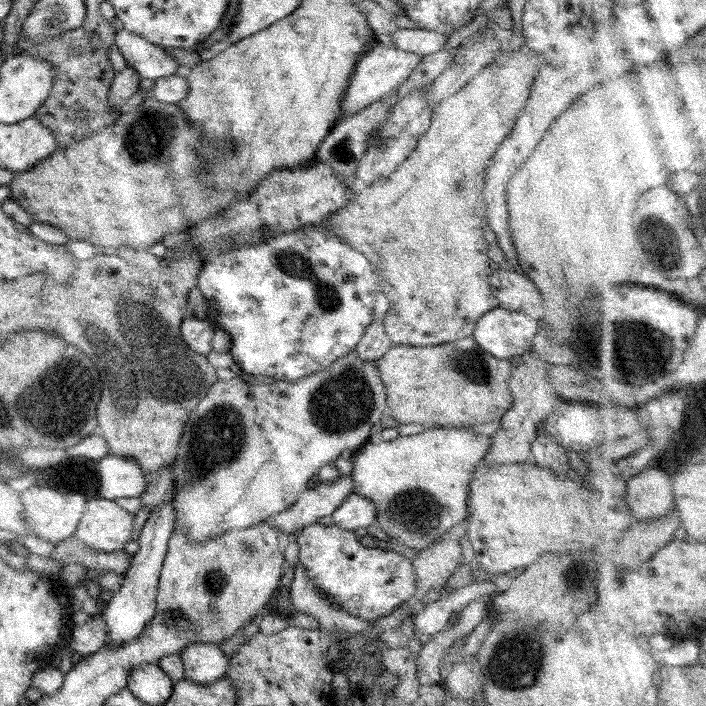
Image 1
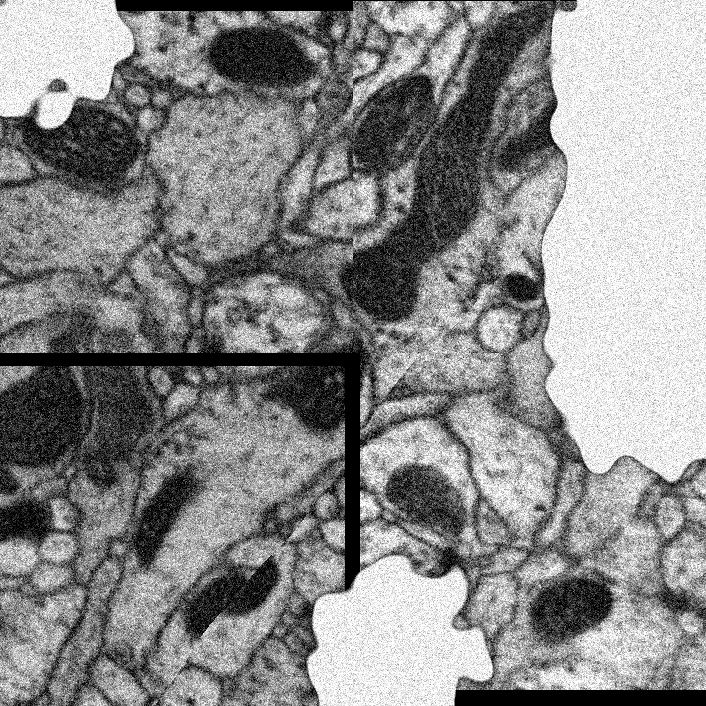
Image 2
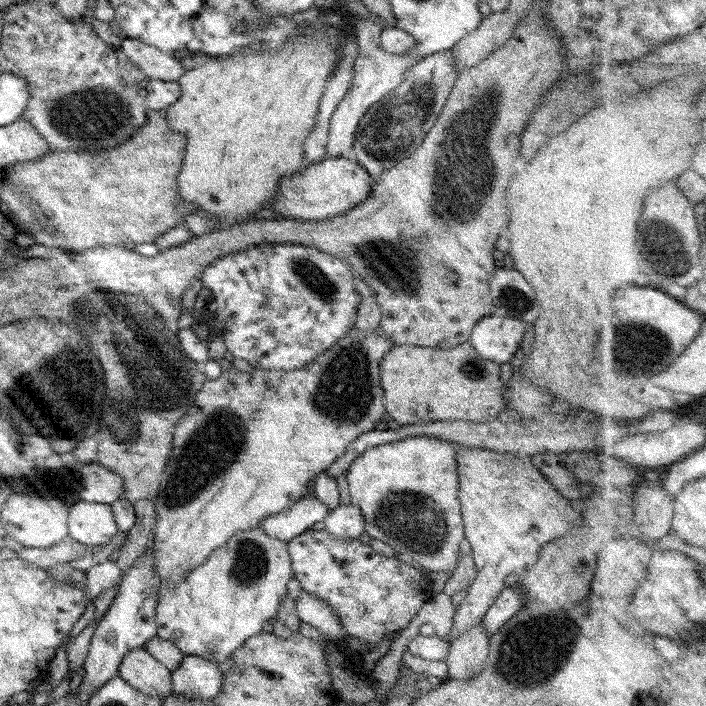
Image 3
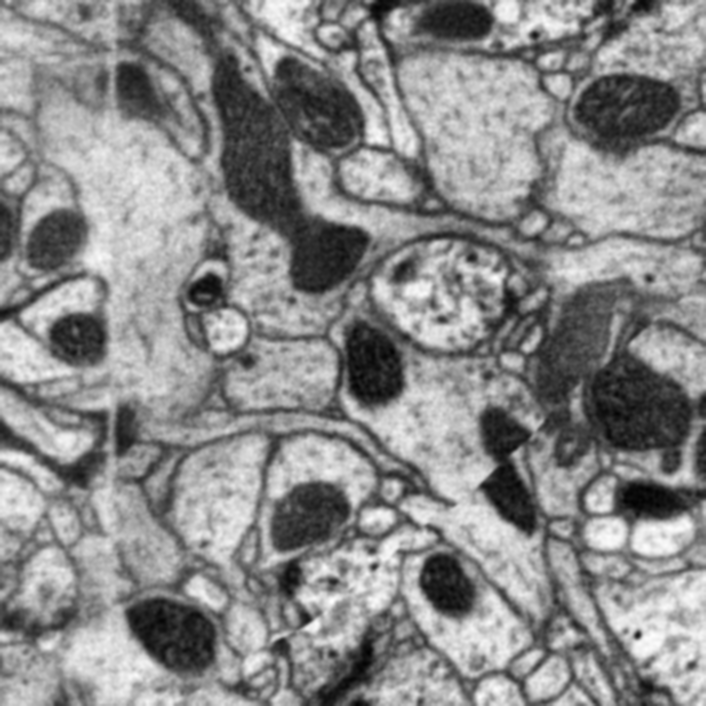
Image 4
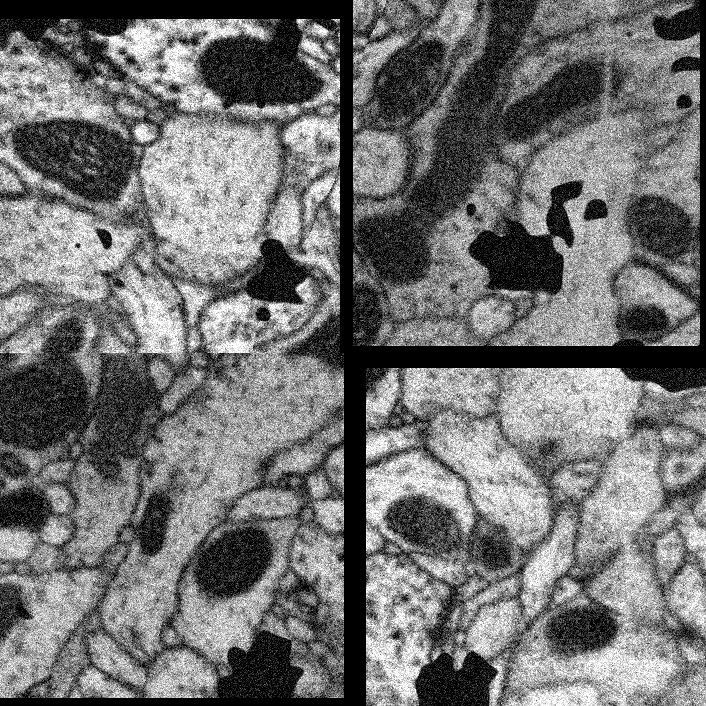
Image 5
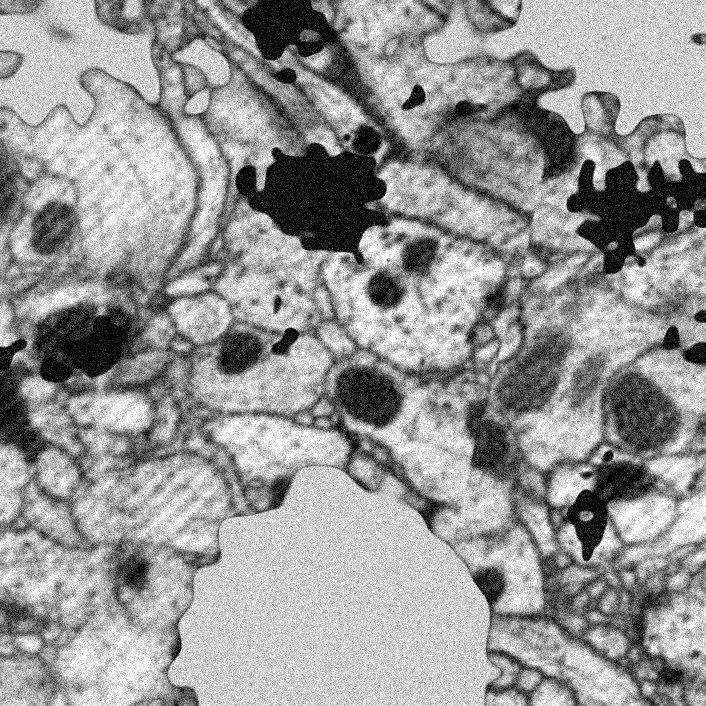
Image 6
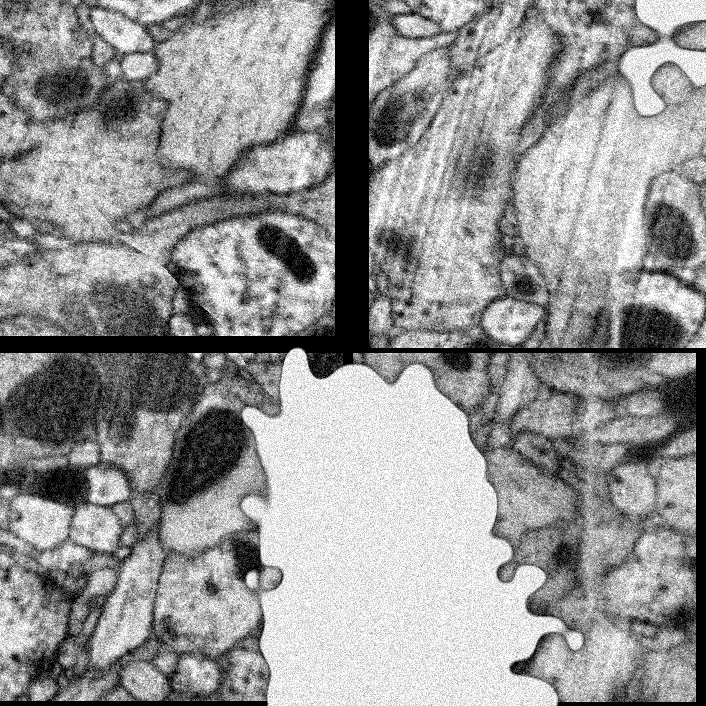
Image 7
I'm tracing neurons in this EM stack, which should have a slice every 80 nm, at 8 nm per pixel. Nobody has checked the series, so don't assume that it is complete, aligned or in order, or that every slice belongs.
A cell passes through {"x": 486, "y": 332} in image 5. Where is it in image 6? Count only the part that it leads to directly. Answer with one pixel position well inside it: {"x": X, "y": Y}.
{"x": 202, "y": 320}

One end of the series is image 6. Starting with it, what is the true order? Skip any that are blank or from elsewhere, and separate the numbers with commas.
6, 1, 7, 3, 4, 2, 5

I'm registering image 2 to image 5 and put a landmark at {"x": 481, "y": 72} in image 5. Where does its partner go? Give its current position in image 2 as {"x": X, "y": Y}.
{"x": 467, "y": 110}

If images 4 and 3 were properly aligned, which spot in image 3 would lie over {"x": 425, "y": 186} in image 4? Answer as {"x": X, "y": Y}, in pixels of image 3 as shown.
{"x": 293, "y": 196}

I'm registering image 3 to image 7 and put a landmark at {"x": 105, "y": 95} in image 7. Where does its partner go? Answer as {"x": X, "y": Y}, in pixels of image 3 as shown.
{"x": 131, "y": 122}

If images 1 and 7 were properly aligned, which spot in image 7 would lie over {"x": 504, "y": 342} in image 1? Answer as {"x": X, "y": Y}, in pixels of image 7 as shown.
{"x": 512, "y": 327}

